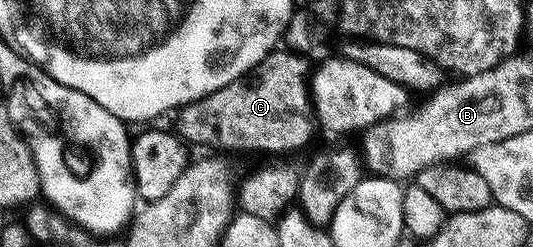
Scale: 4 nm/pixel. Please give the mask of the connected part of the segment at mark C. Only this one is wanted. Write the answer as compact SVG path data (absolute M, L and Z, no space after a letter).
M290 51L279 52L268 53L263 62L255 66L245 79L214 89L211 93L204 93L195 101L180 104L173 117L174 132L199 151L246 149L253 146L254 141L267 145L270 141L280 143L307 138L313 131L313 123L309 118L309 68L307 69L306 63L303 62L306 60L300 54Z

